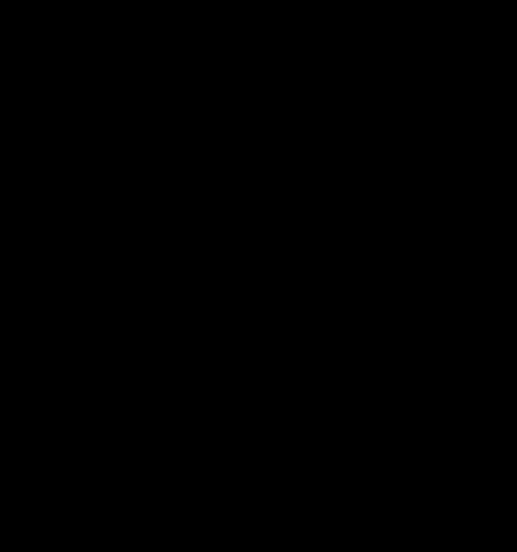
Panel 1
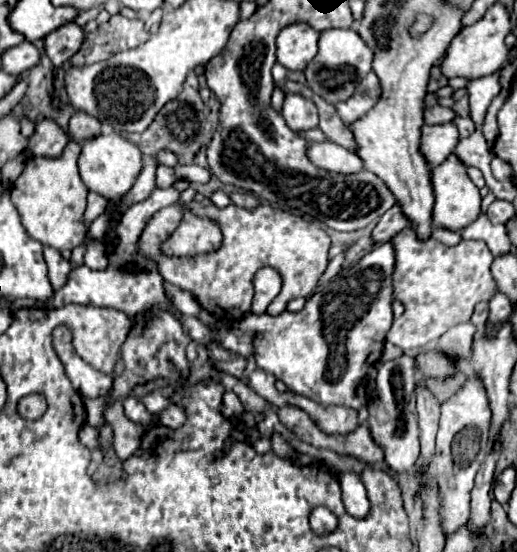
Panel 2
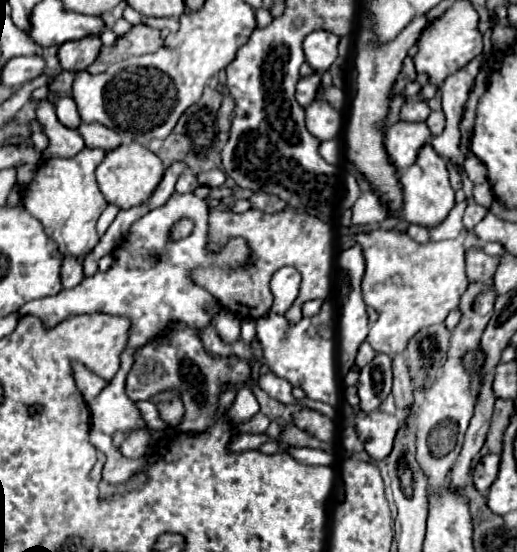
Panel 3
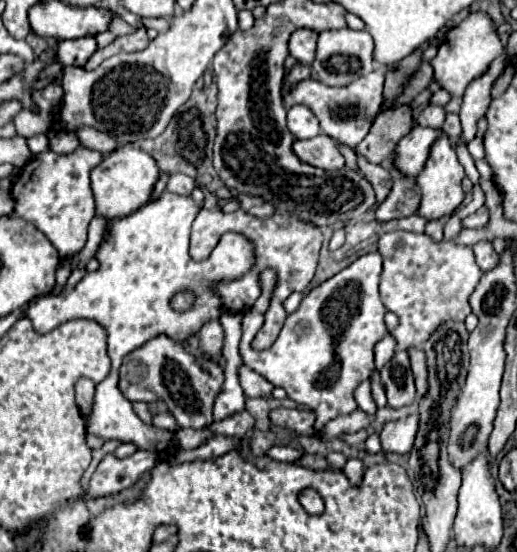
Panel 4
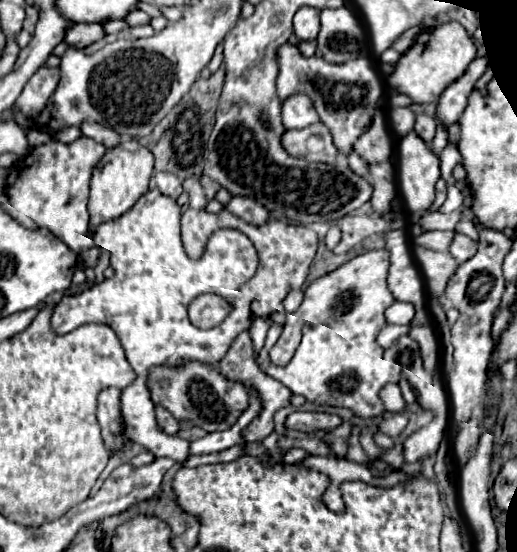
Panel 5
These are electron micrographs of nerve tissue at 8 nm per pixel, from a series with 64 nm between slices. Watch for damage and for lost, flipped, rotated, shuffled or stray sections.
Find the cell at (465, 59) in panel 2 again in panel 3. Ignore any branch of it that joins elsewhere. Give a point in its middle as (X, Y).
(447, 45)

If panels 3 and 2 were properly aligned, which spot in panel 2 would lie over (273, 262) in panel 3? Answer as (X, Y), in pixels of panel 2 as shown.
(255, 261)

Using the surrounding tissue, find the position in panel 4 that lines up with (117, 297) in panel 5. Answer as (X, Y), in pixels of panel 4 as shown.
(100, 292)

